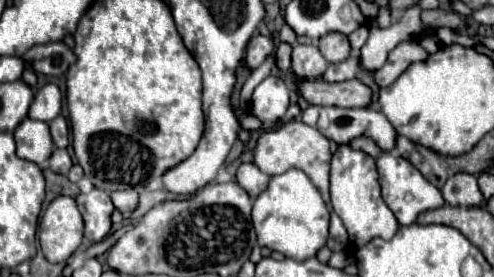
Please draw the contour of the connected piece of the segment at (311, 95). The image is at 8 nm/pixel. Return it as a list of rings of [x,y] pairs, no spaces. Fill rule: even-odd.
[[[359,78],[335,84],[325,80],[303,80],[299,92],[309,104],[341,108],[367,108],[373,98],[373,90]]]

